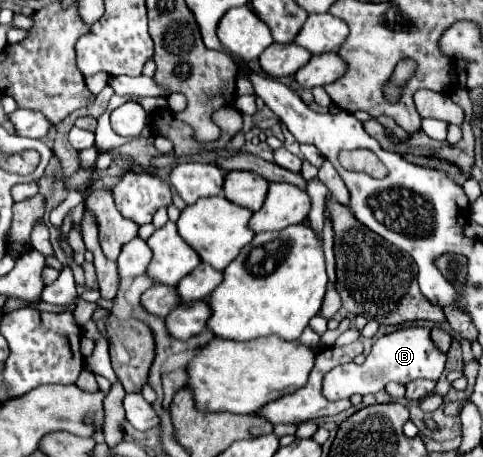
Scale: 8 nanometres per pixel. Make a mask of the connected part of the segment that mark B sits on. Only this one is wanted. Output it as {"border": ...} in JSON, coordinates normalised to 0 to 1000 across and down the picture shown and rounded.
{"border":[[[836,716],[816,729],[803,729],[787,737],[770,768],[758,781],[754,799],[737,794],[716,794],[696,807],[687,807],[671,825],[671,864],[679,873],[720,873],[725,864],[762,864],[762,860],[783,860],[795,851],[799,838],[820,834],[820,838],[849,838],[857,829],[894,829],[907,834],[923,799],[923,772],[915,772],[894,737],[886,716]]]}

